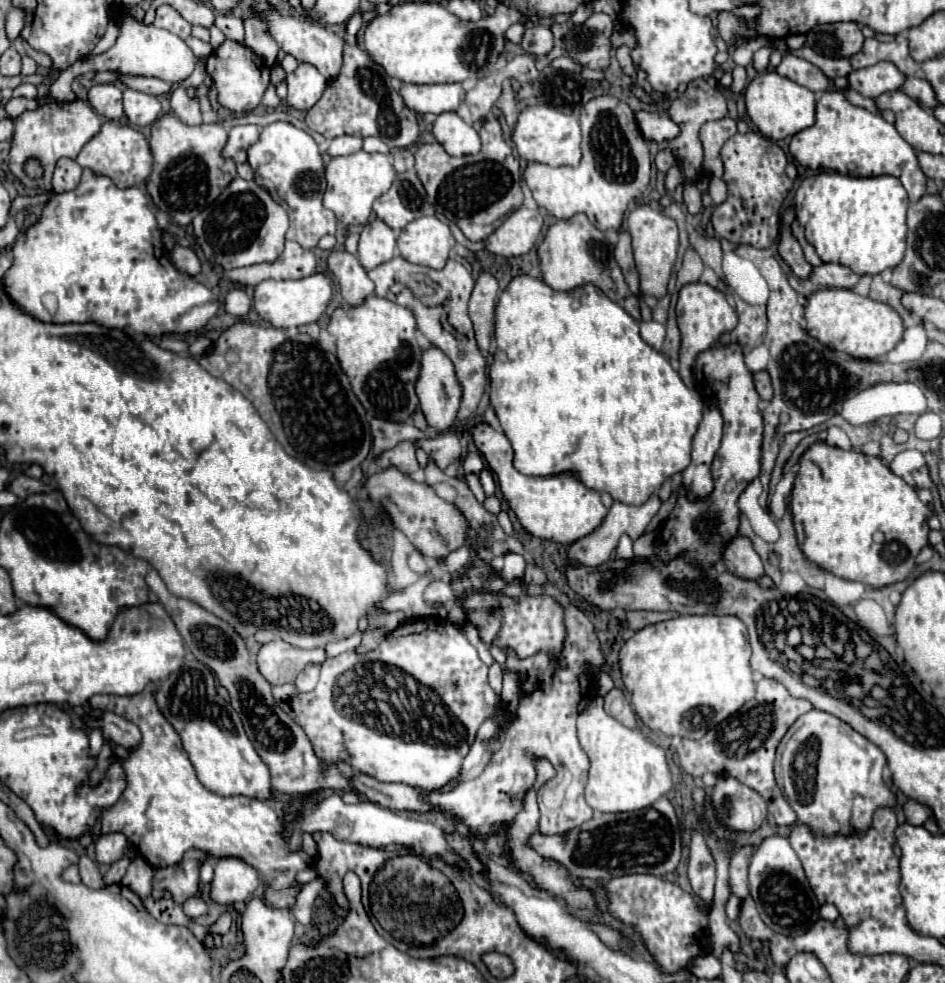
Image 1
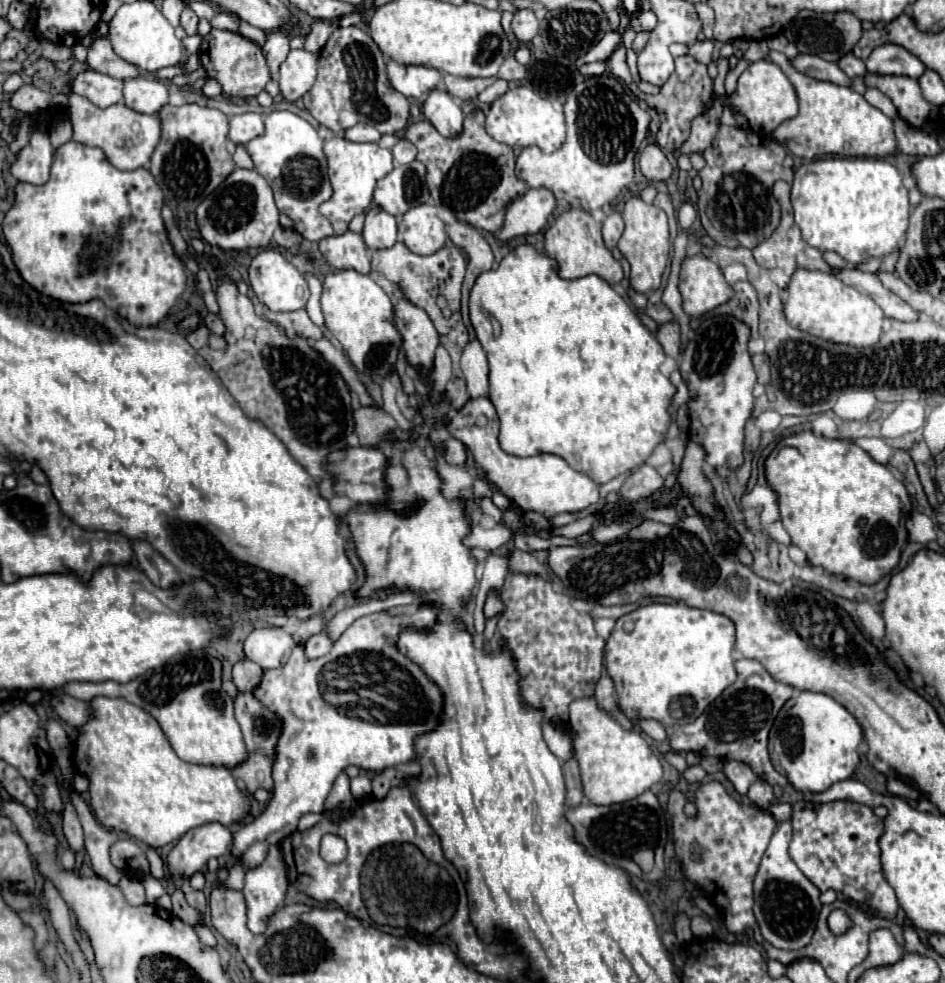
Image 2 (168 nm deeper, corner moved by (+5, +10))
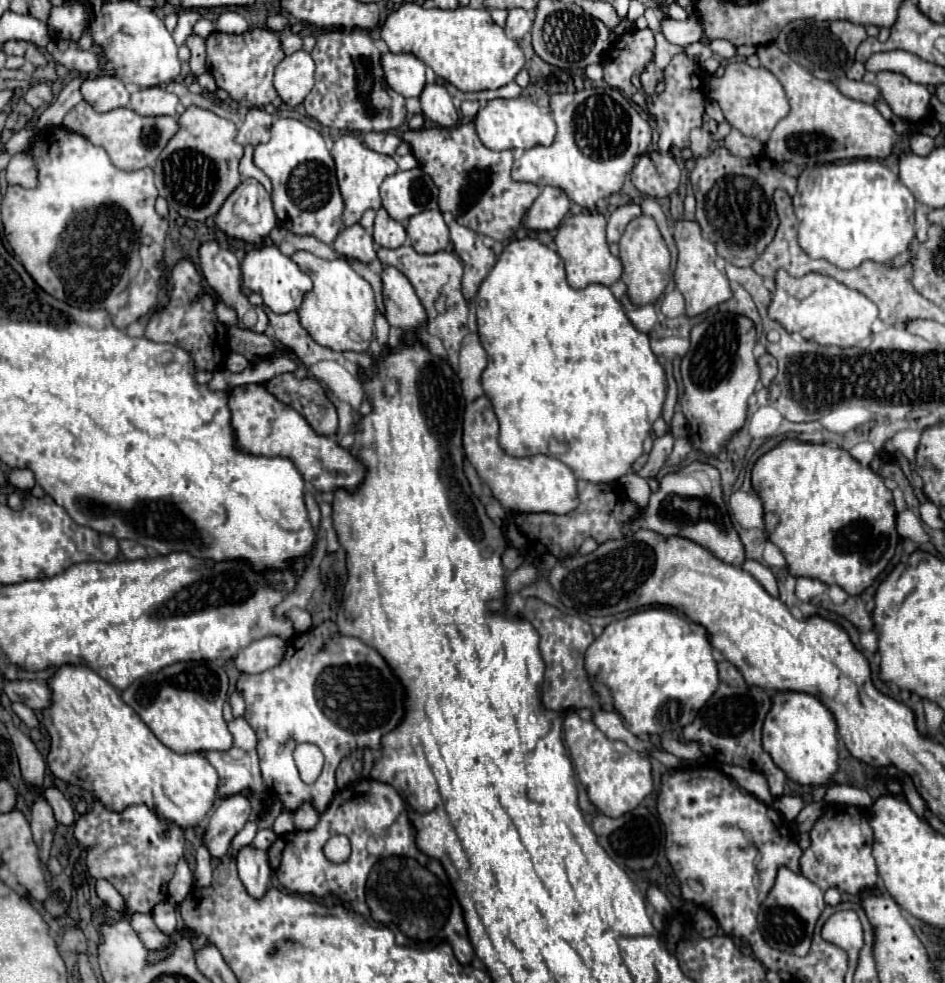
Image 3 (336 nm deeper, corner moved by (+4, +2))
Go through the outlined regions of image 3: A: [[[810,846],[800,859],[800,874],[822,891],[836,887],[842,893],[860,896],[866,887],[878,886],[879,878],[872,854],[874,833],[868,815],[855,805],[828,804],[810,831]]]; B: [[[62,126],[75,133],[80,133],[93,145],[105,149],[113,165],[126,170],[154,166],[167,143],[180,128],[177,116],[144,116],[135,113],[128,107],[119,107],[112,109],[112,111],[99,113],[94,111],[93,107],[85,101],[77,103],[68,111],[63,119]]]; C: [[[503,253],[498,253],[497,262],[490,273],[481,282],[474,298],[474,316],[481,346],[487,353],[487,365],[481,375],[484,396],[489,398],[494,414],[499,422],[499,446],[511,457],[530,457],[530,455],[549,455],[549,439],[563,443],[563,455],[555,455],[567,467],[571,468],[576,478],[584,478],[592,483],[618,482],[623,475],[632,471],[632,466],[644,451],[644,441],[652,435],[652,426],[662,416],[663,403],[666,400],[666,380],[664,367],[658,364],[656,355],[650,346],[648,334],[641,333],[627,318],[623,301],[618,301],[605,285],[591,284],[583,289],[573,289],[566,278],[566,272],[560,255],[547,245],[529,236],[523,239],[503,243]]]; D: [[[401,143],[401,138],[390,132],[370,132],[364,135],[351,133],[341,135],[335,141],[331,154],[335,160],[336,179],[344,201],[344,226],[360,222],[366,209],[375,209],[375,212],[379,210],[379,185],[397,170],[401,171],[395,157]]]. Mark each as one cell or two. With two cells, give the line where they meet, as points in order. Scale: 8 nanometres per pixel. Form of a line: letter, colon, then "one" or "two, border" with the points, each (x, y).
A: one
B: one
C: one
D: two, border (363, 135), (363, 142), (367, 146), (394, 157)

